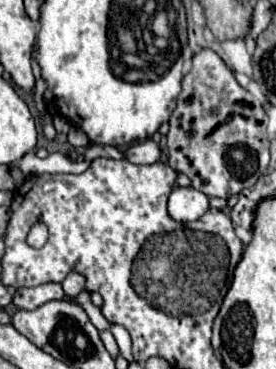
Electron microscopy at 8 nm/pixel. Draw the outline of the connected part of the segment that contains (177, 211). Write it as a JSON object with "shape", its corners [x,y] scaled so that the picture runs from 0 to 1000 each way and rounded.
{"shape":[[[634,507],[612,528],[612,583],[634,599],[714,599],[750,566],[750,528],[699,507]]]}

